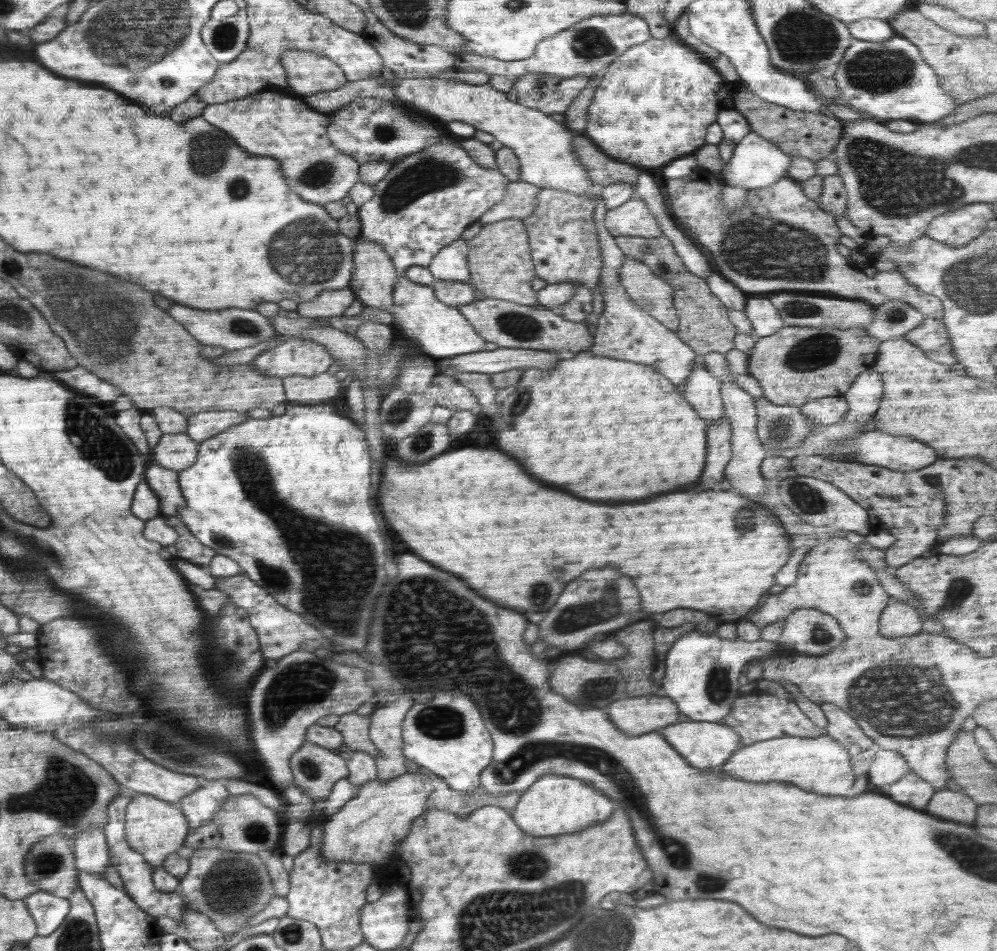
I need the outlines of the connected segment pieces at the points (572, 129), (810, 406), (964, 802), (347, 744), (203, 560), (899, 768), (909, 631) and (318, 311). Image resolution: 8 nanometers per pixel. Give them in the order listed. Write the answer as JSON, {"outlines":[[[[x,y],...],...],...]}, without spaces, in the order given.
{"outlines":[[[[602,74],[600,76],[591,77],[589,83],[580,91],[580,94],[572,101],[572,104],[564,113],[566,118],[566,128],[574,137],[579,132],[584,132],[587,125],[587,110],[591,100],[594,98],[596,87],[601,83]]],[[[827,396],[811,400],[801,406],[801,413],[812,419],[817,426],[838,422],[848,410],[846,396]]],[[[942,789],[935,791],[930,802],[925,806],[926,812],[948,821],[974,824],[977,815],[977,804],[960,791]]],[[[356,712],[340,716],[340,720],[333,728],[343,736],[344,756],[356,752],[364,752],[374,758],[380,756],[376,744],[369,737],[370,723],[369,716],[359,716]]],[[[163,515],[163,518],[165,523],[168,523],[168,526],[171,526],[178,533],[179,538],[173,544],[177,548],[177,557],[197,565],[209,565],[212,557],[216,554],[215,550],[202,544],[189,531],[180,515]]],[[[879,749],[869,769],[870,786],[886,788],[910,772],[911,768],[900,754]]],[[[888,602],[879,618],[879,631],[881,635],[893,639],[918,634],[922,632],[919,614],[905,602]]],[[[349,286],[336,290],[325,290],[314,300],[299,304],[296,311],[300,316],[311,319],[340,316],[355,298],[354,291]]]]}

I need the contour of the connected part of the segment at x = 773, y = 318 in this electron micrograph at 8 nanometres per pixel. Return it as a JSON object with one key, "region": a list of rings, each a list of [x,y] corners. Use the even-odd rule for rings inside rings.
{"region":[[[750,295],[743,311],[750,319],[756,339],[778,332],[785,324],[768,295]]]}

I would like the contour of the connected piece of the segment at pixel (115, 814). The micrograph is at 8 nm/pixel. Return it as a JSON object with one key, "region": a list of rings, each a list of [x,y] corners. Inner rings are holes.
{"region":[[[122,788],[123,794],[120,794],[110,806],[108,806],[108,815],[111,822],[103,828],[103,832],[107,836],[107,844],[110,849],[111,865],[116,868],[120,878],[124,884],[124,890],[137,905],[148,915],[156,917],[167,916],[172,920],[181,920],[183,914],[184,898],[178,891],[160,892],[153,883],[152,873],[154,866],[151,865],[143,856],[143,853],[136,852],[131,845],[128,844],[126,837],[126,808],[131,802],[131,795],[127,789]]]}

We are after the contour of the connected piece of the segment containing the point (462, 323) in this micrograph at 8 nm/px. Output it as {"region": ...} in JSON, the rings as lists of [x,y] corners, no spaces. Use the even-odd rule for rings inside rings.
{"region":[[[401,276],[396,279],[392,296],[390,313],[394,314],[395,329],[402,330],[415,340],[424,354],[437,359],[484,350],[487,341],[476,336],[474,327],[456,307],[440,302],[432,286],[421,285]]]}

